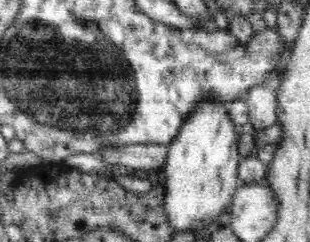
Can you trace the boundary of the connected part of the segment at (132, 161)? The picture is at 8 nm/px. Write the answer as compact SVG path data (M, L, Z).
M147 143L107 147L100 152L99 158L108 164L125 165L137 173L156 180L156 175L163 171L166 163L168 145Z

